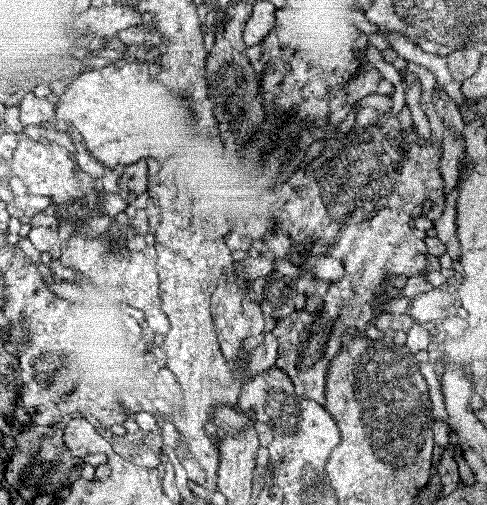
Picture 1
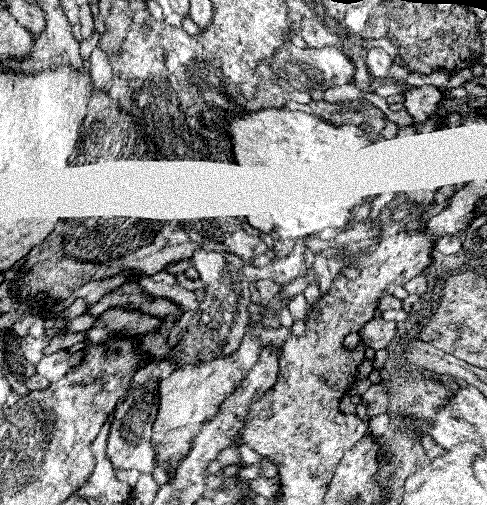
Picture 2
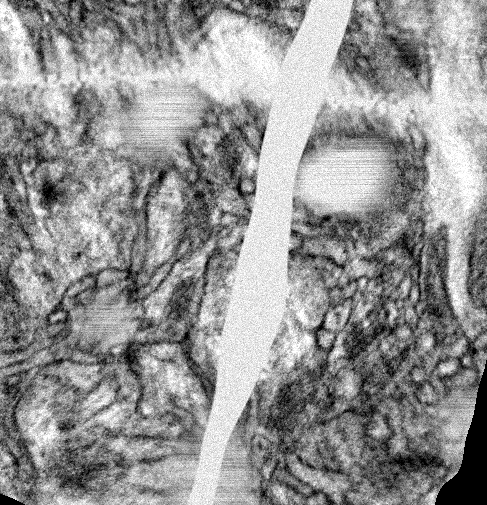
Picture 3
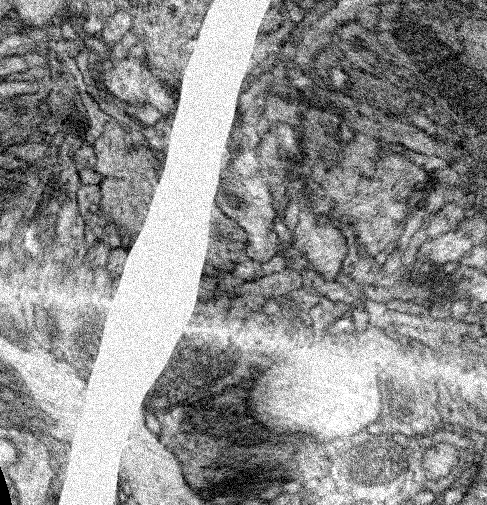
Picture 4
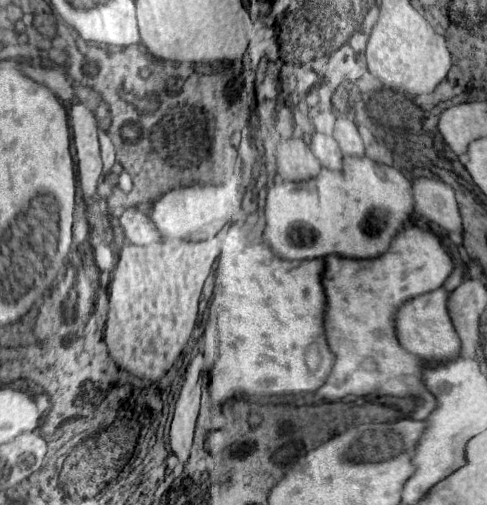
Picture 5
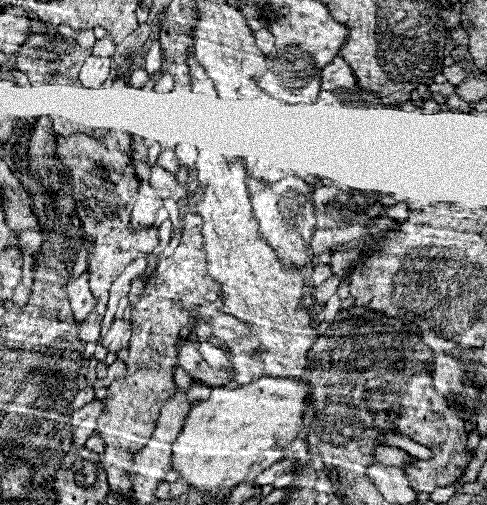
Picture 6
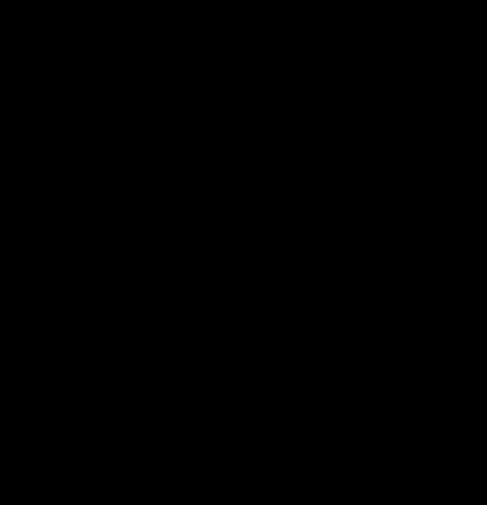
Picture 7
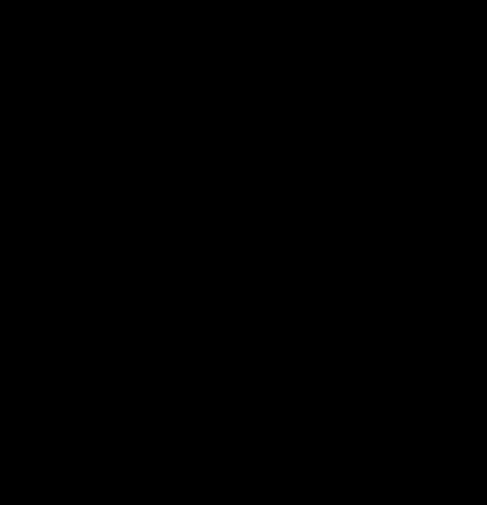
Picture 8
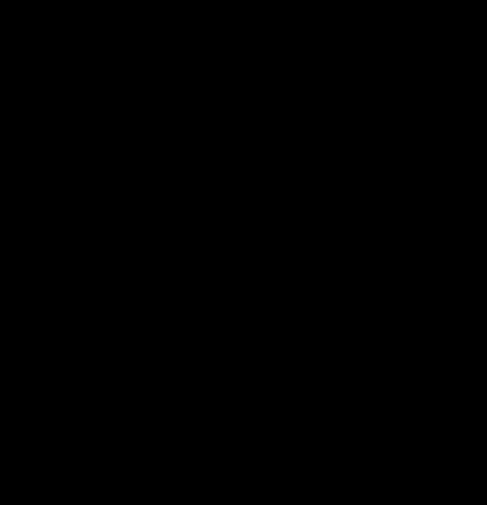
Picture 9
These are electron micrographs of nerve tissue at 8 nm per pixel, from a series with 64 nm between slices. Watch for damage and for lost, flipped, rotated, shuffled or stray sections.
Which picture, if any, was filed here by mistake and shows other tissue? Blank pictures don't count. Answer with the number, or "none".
5

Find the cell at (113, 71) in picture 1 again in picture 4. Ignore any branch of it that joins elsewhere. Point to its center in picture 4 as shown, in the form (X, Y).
(326, 391)

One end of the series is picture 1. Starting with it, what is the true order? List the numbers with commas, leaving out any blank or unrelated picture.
1, 6, 2, 3, 4

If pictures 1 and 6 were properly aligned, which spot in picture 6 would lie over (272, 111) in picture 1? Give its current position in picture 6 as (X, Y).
(374, 387)

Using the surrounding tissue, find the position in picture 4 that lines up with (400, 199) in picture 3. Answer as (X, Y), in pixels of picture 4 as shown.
(82, 342)

